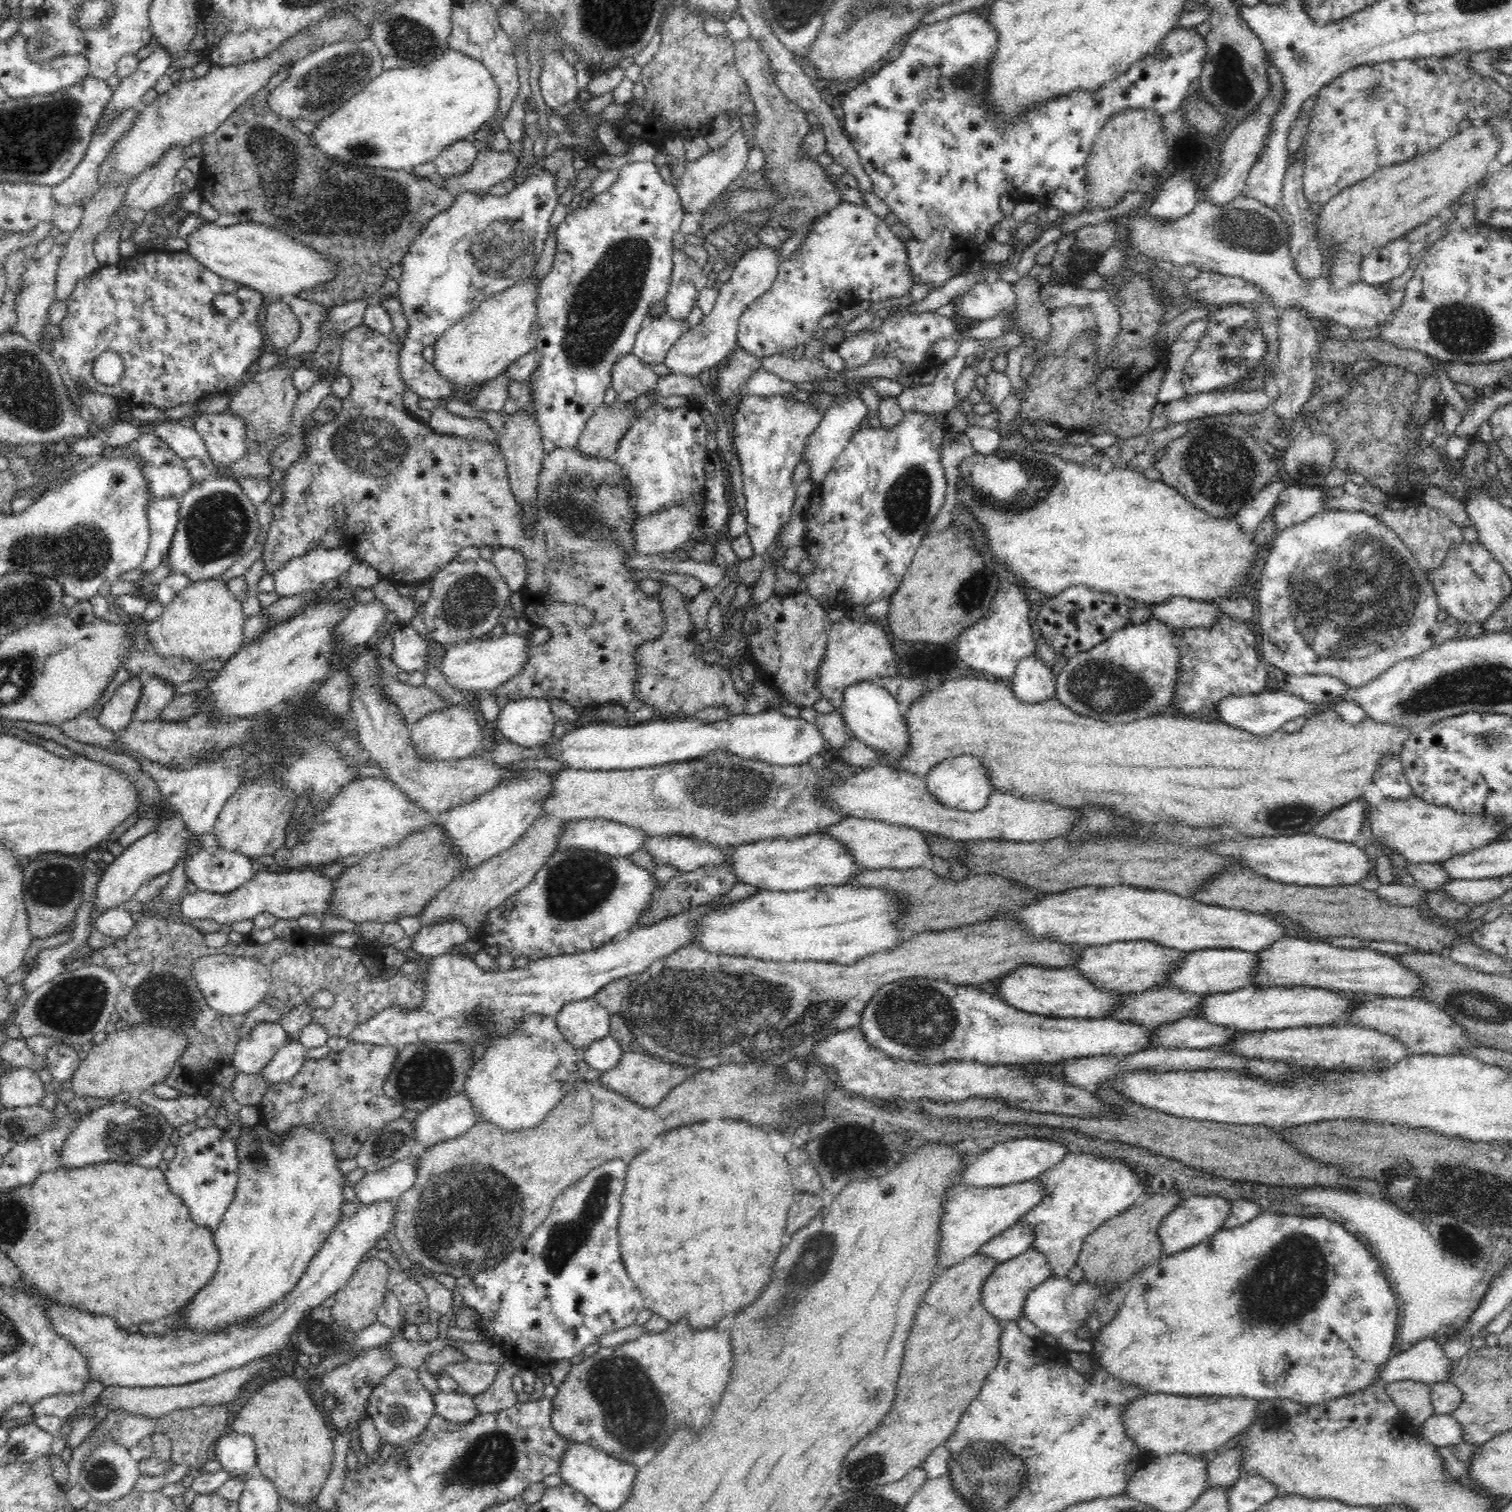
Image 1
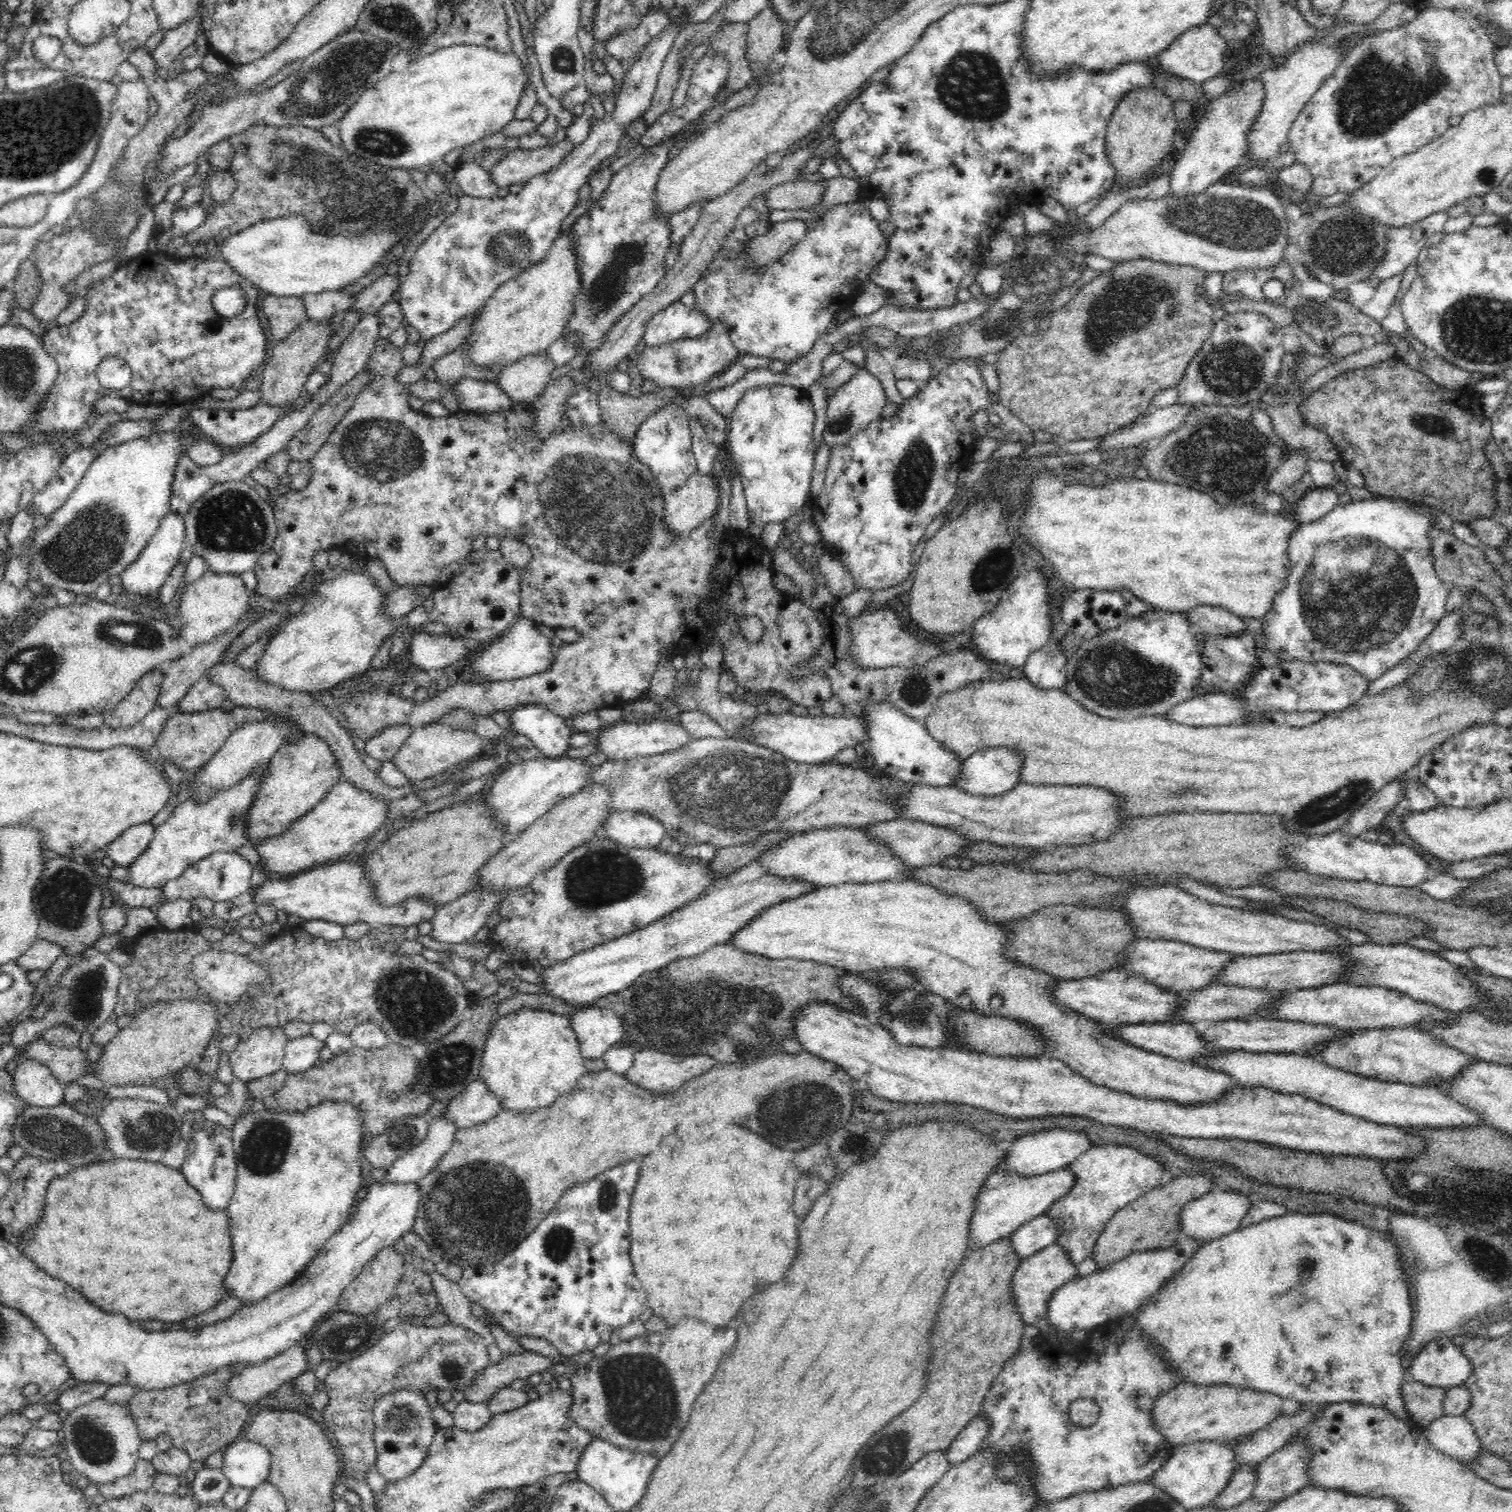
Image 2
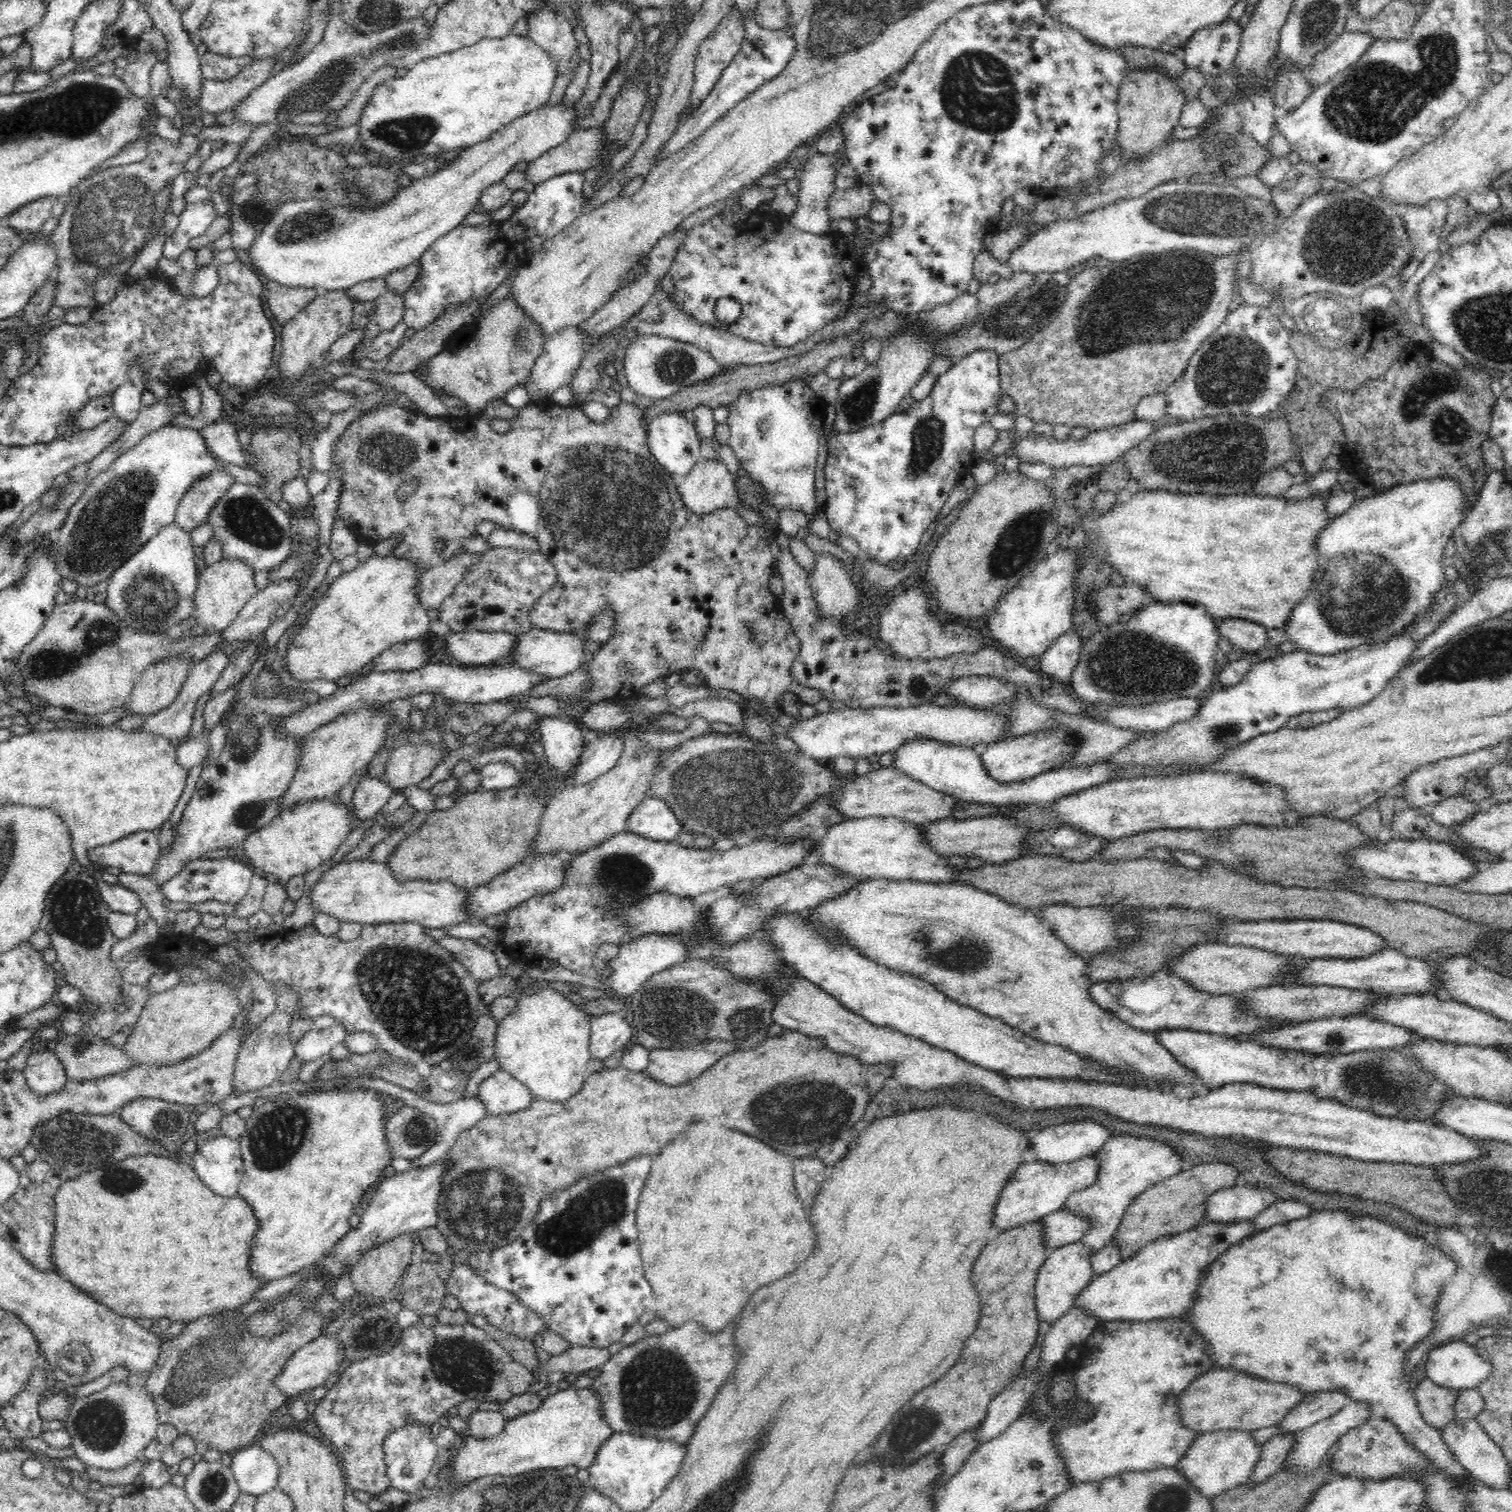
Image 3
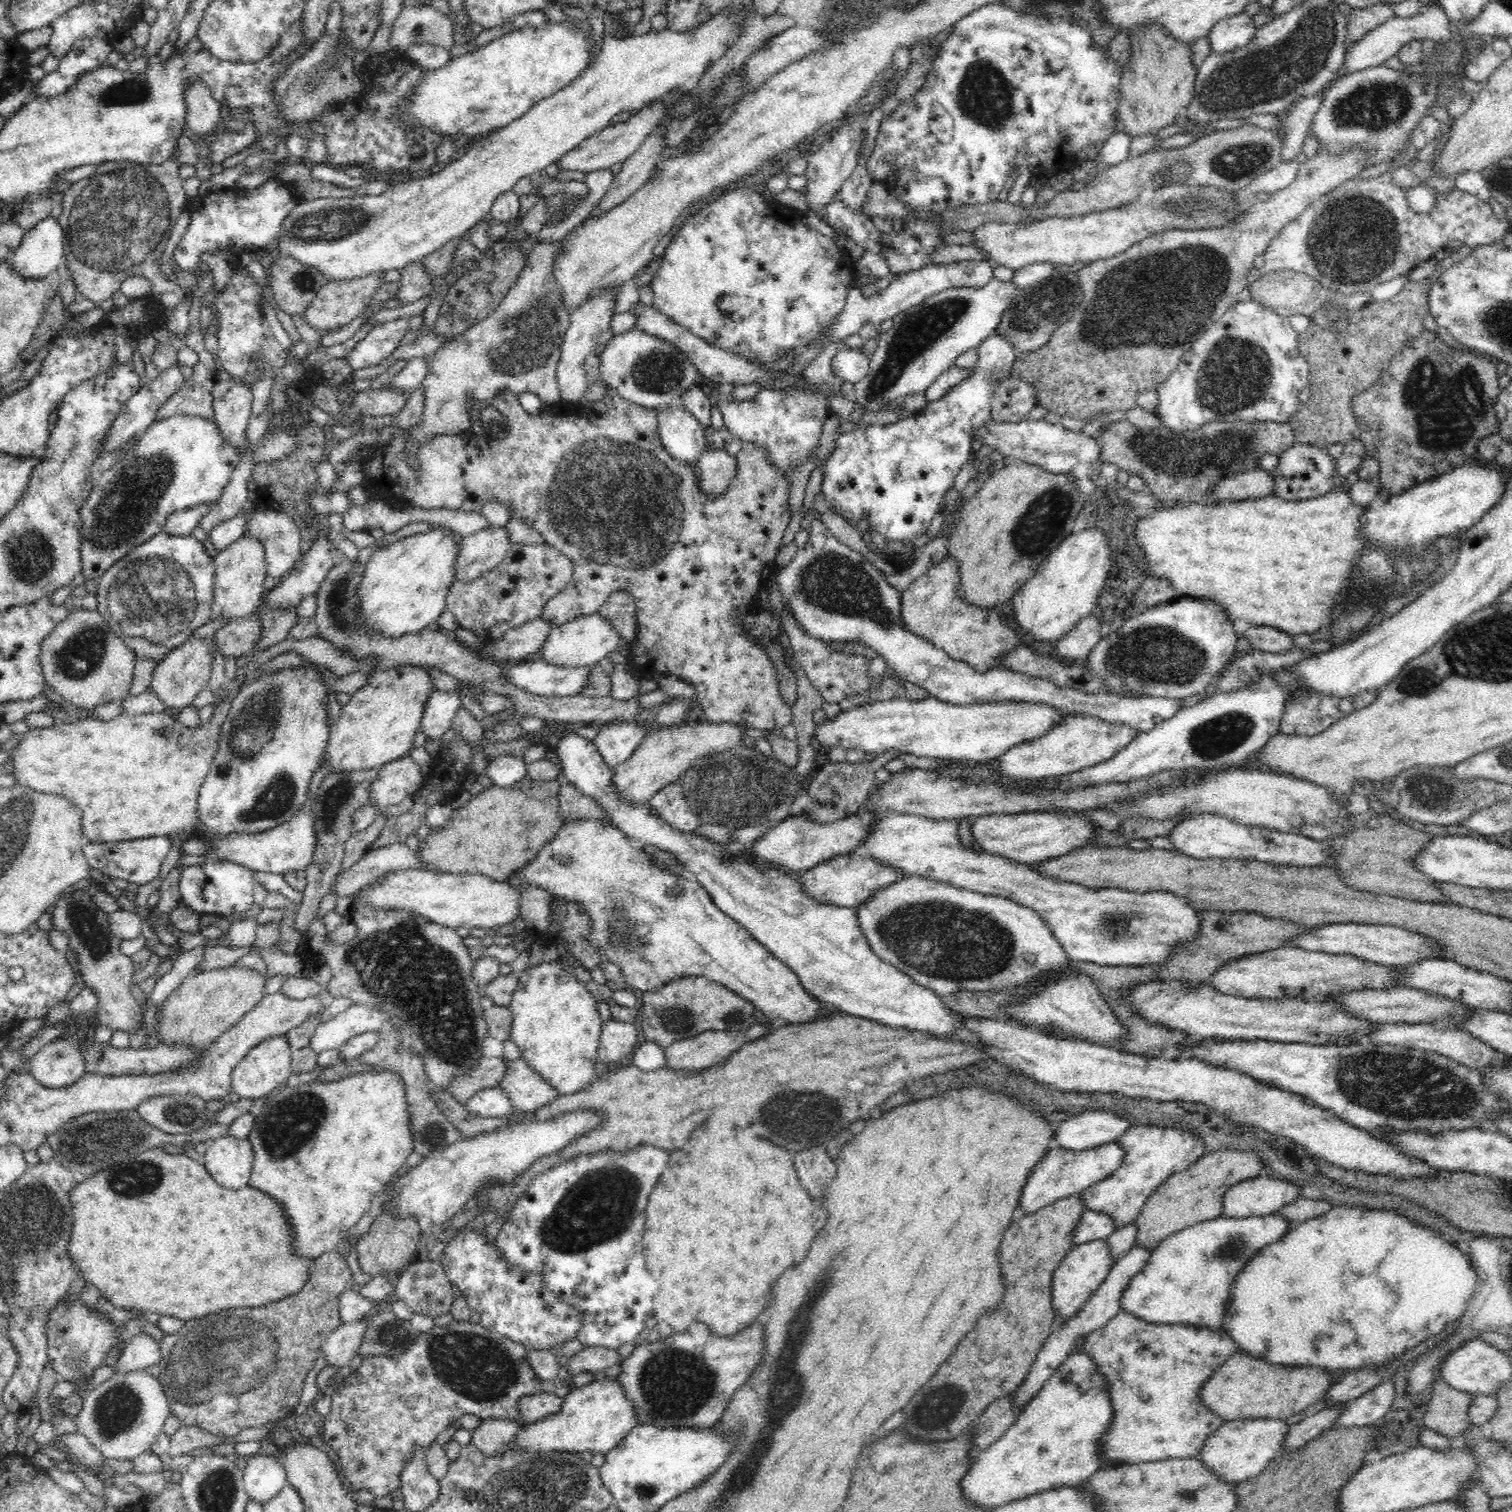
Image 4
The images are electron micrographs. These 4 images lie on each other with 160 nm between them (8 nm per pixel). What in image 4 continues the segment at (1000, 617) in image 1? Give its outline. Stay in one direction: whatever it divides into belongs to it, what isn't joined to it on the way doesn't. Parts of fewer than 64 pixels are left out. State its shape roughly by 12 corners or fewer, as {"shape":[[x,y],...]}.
{"shape":[[1096,526],[1064,539],[1011,598],[1054,643],[1096,608],[1112,568]]}

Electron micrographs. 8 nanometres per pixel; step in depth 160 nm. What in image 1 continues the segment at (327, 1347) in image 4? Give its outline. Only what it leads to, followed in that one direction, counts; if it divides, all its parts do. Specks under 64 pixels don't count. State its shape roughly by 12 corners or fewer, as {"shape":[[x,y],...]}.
{"shape":[[260,1359],[195,1383],[105,1386],[92,1404],[159,1419],[228,1404],[248,1380],[278,1368]]}

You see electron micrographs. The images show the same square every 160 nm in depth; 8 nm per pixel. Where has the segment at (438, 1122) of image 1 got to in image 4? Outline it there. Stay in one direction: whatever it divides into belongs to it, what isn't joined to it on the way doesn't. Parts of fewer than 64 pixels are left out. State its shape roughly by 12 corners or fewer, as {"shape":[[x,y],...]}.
{"shape":[[521,1057],[499,1087],[513,1109],[538,1110],[560,1095]]}

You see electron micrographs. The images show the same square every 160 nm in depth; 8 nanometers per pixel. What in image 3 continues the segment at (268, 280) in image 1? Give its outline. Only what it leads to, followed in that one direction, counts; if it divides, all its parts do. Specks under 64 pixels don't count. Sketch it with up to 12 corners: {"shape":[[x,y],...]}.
{"shape":[[543,105],[378,208],[280,202],[243,259],[342,291],[418,262],[576,131]]}

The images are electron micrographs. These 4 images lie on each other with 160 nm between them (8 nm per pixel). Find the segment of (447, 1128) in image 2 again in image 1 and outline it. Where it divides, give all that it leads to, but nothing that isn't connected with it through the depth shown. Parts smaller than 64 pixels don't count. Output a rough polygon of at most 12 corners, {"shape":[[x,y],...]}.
{"shape":[[417,1155],[355,1182],[359,1206],[396,1202],[416,1180]]}

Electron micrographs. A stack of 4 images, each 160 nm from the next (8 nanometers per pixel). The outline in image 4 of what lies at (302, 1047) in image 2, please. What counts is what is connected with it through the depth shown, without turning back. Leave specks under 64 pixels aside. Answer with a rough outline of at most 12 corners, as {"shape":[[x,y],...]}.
{"shape":[[354,1004],[320,1023],[309,1047],[338,1049],[357,1034],[381,1033],[390,1015]]}

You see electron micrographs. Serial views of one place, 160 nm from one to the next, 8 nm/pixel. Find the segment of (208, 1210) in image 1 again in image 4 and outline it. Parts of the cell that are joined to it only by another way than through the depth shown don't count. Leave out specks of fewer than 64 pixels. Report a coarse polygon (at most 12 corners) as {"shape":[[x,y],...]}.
{"shape":[[226,1134],[208,1141],[202,1163],[218,1184],[249,1183],[254,1149]]}

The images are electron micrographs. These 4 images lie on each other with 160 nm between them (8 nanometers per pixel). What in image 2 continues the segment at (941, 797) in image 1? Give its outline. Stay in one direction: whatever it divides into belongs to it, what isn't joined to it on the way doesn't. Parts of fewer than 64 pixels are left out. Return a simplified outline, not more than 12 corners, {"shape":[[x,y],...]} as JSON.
{"shape":[[984,748],[964,760],[955,784],[976,797],[996,797],[1020,783],[1024,757]]}

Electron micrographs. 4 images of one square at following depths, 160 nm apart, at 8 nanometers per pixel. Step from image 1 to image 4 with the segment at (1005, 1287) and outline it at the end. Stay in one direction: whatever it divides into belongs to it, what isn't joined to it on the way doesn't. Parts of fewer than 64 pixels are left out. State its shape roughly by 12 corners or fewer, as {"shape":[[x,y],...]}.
{"shape":[[1108,1240],[1076,1245],[1052,1276],[1052,1308],[1074,1316],[1116,1262]]}

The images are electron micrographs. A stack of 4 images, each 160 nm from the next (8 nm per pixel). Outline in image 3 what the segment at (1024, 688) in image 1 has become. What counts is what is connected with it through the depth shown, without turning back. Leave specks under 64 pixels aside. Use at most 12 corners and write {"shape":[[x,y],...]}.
{"shape":[[1072,629],[1039,656],[1040,672],[1071,680],[1084,640]]}

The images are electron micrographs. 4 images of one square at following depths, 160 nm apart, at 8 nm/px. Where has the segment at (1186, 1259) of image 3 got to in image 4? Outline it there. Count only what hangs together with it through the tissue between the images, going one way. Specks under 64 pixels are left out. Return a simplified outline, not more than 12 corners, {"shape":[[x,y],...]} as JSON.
{"shape":[[1219,1217],[1160,1242],[1121,1310],[1223,1330],[1238,1272],[1292,1225]]}

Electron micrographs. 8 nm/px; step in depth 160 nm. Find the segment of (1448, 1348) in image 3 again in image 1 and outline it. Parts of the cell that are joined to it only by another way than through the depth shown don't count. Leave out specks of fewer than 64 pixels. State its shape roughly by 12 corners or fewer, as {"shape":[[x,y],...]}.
{"shape":[[1436,1336],[1392,1356],[1377,1380],[1448,1381],[1451,1360]]}

